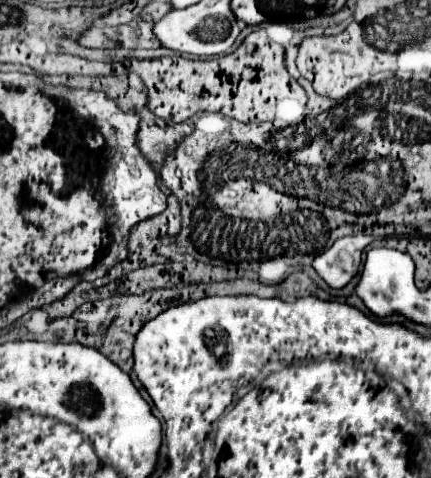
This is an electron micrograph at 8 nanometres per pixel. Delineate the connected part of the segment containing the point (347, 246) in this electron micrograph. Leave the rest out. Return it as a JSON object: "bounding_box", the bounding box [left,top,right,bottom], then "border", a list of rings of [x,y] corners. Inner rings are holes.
{"bounding_box":[313,235,375,289],"border":[[[351,235],[337,239],[329,249],[325,249],[321,255],[315,257],[313,267],[319,273],[321,279],[333,289],[339,289],[351,281],[351,277],[357,273],[361,251],[371,241],[375,241],[373,235]]]}

